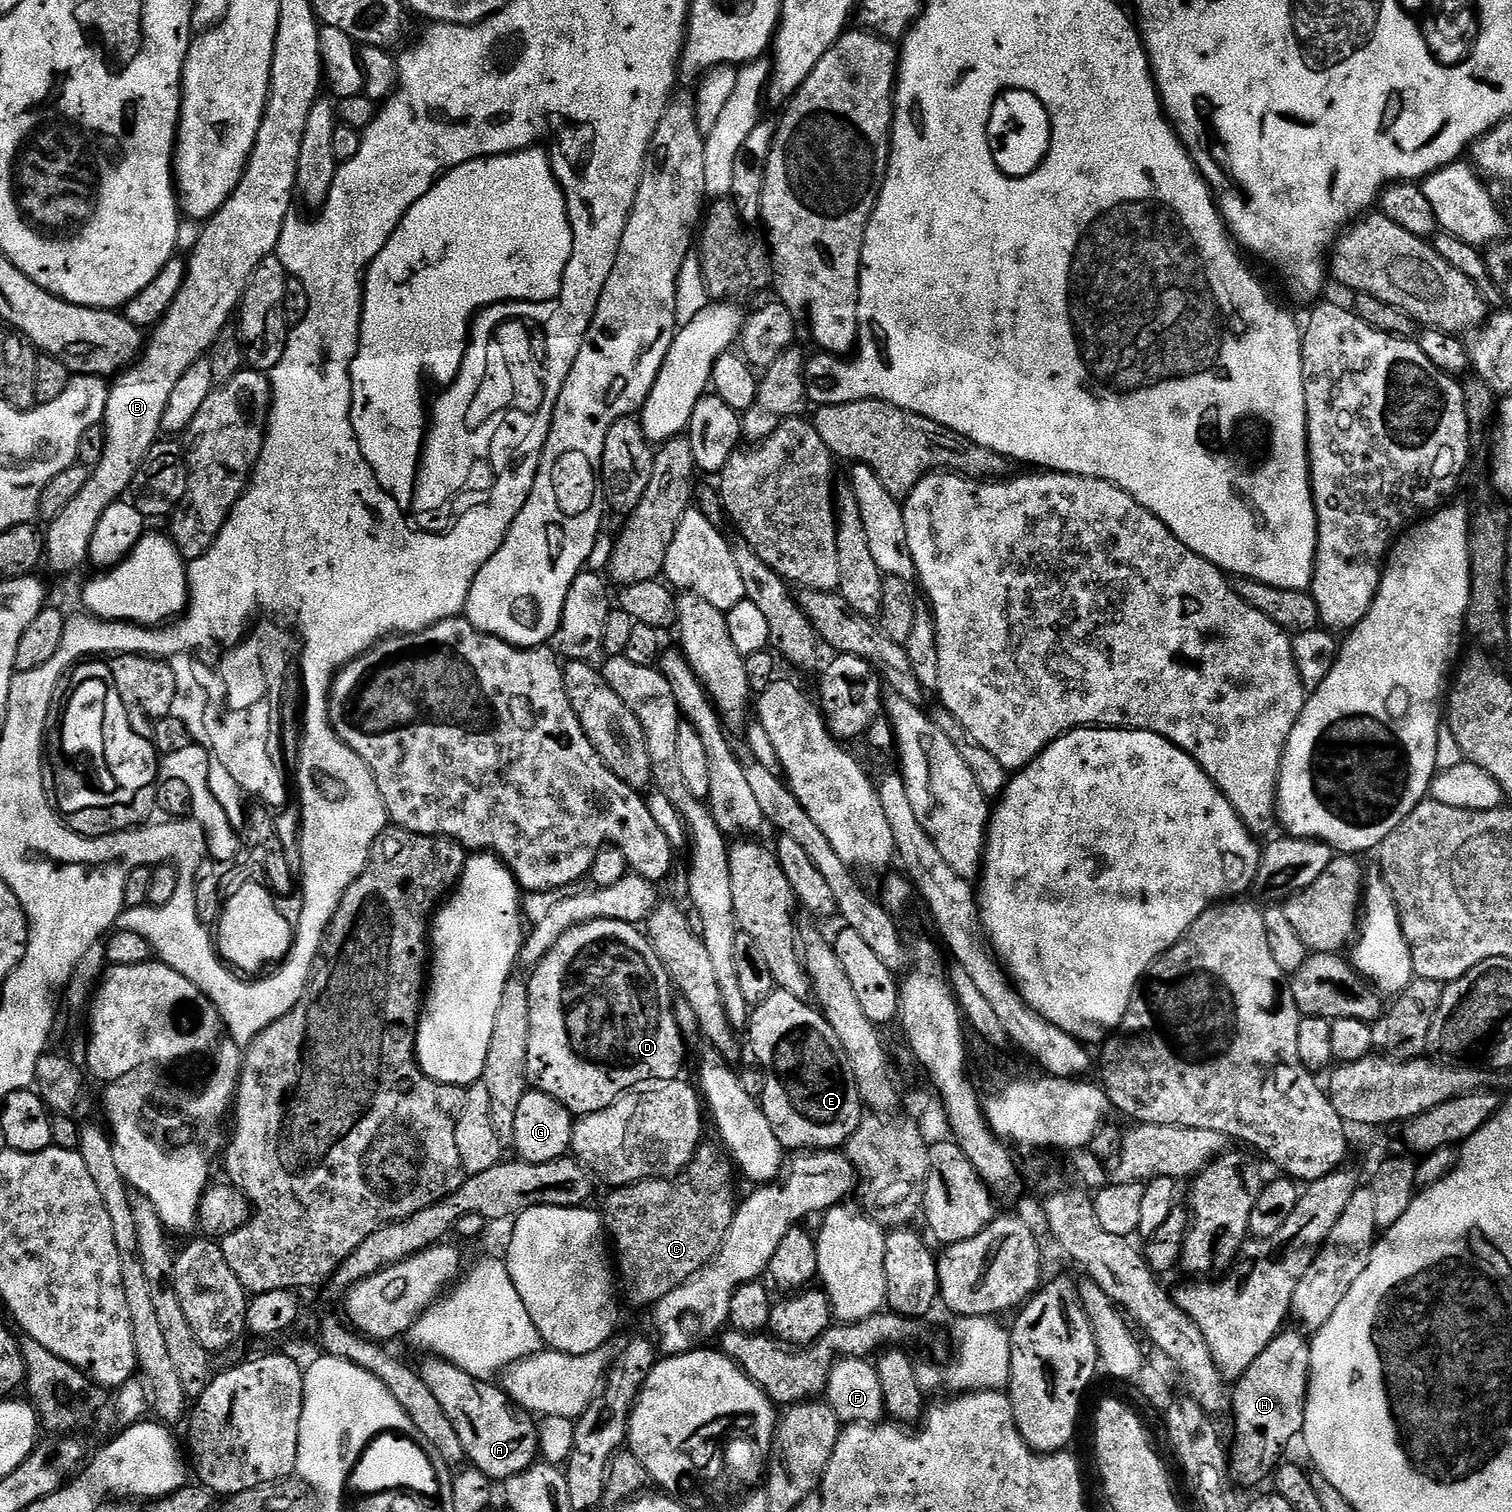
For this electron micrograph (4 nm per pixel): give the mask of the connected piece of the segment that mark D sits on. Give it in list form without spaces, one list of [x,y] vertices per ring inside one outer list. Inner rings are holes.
[[[591,920],[585,924],[574,926],[536,965],[531,973],[532,980],[527,981],[528,997],[530,998],[530,1046],[528,1047],[528,1082],[537,1092],[544,1092],[554,1098],[569,1112],[577,1117],[588,1116],[591,1112],[610,1106],[621,1096],[651,1085],[653,1082],[667,1082],[677,1079],[684,1068],[684,1036],[680,1023],[676,1021],[674,1007],[674,985],[662,966],[656,951],[652,949],[647,935],[637,925],[627,924],[621,920]]]

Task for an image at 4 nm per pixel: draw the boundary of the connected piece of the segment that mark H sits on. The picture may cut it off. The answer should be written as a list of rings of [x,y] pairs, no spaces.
[[[1282,1330],[1272,1339],[1270,1346],[1250,1362],[1250,1370],[1246,1370],[1231,1389],[1230,1412],[1236,1415],[1236,1437],[1232,1444],[1230,1440],[1230,1472],[1233,1477],[1241,1475],[1246,1480],[1264,1480],[1268,1476],[1269,1479],[1281,1463],[1280,1455],[1291,1446],[1295,1436],[1297,1439],[1303,1433],[1308,1379],[1312,1373],[1312,1345],[1303,1331],[1288,1331]]]

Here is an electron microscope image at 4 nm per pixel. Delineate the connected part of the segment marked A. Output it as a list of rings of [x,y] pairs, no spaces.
[[[425,1360],[428,1361],[418,1368],[422,1382],[430,1386],[434,1398],[438,1398],[442,1410],[446,1410],[446,1418],[454,1422],[454,1430],[458,1430],[462,1450],[471,1467],[486,1474],[493,1482],[503,1482],[537,1463],[540,1456],[537,1421],[512,1403],[503,1387],[496,1385],[495,1388],[487,1379],[466,1374],[448,1360]]]

